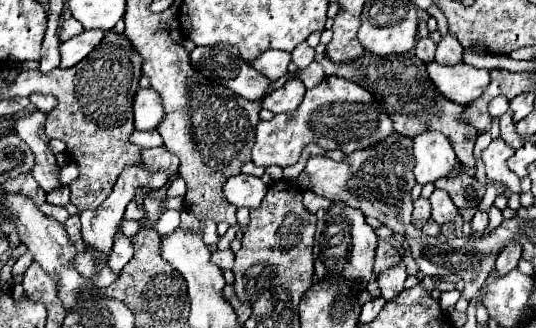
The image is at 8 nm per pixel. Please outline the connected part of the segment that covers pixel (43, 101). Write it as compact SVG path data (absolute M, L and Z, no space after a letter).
M32 94L30 100L32 100L32 104L34 104L38 110L42 110L44 114L50 114L50 112L54 110L54 106L58 106L58 101L53 95Z

